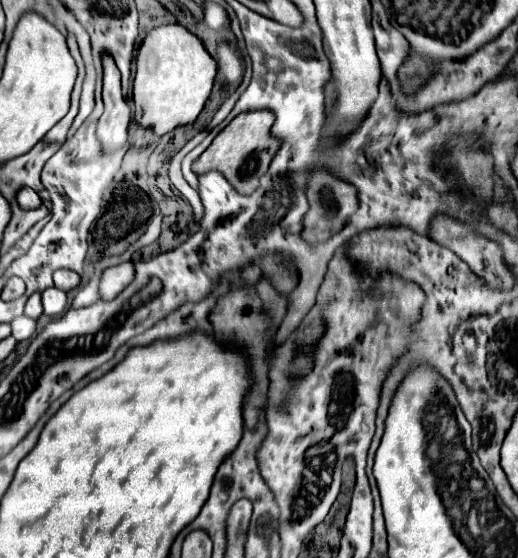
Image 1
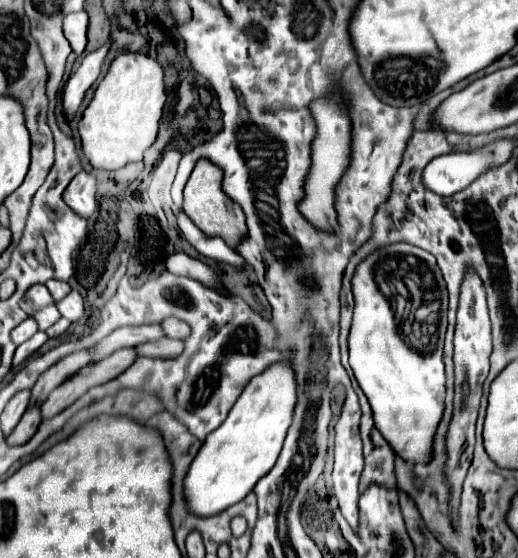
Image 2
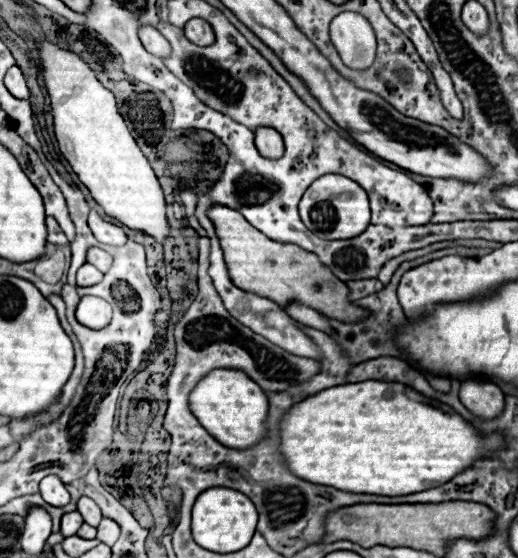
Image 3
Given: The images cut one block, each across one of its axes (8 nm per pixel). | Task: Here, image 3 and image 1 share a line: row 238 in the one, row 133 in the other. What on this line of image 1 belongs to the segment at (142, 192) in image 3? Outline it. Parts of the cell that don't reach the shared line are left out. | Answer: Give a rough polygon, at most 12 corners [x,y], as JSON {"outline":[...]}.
{"outline":[[182,24],[136,54],[134,120],[158,136],[192,124],[216,60]]}

